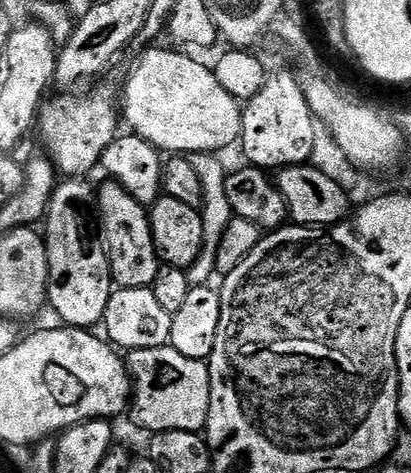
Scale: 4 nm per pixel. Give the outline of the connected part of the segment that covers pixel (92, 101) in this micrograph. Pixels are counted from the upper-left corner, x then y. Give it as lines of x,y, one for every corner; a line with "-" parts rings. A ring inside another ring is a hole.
98,87
94,95
70,95
74,93
58,93
55,99
47,98
42,106
38,108
38,118
36,120
36,135
42,138
42,143
46,146
45,154
51,164
63,176
66,177
86,177
93,167
99,166
104,149
119,134
120,115
116,110
116,91
110,87

